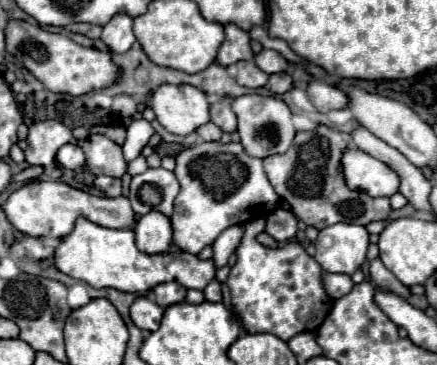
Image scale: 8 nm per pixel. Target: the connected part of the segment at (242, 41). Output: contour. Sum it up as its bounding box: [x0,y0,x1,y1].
[217,24,255,66]

